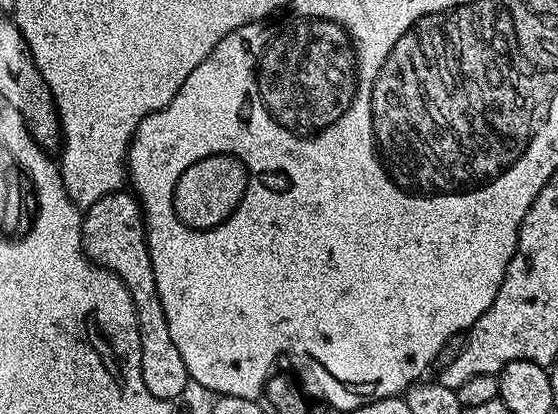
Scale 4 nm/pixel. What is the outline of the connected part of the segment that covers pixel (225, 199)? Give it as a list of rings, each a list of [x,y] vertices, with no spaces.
[[[215,154],[192,164],[179,177],[174,190],[175,214],[187,227],[209,230],[225,222],[244,198],[248,172],[240,160],[229,154]]]

